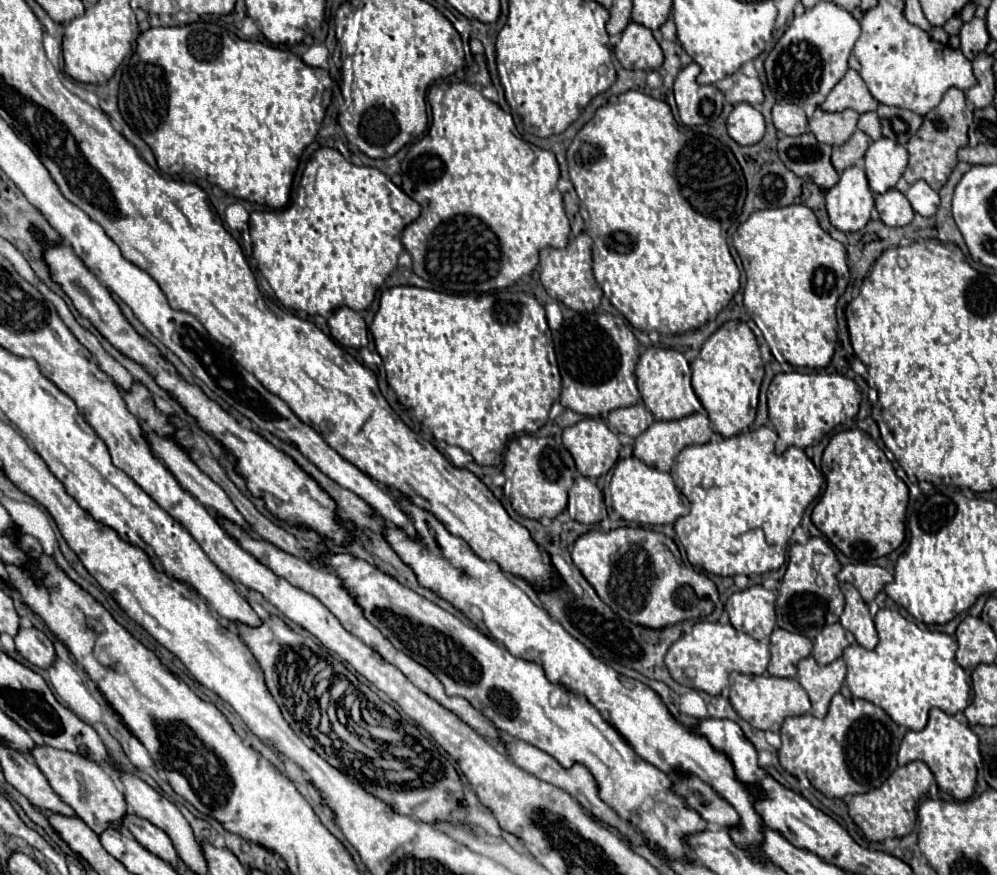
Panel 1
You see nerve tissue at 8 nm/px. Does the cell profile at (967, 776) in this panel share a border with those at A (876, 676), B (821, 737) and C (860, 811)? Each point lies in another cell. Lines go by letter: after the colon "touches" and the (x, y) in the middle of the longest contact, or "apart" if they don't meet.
A: touches (928, 716)
B: touches (898, 748)
C: touches (924, 763)

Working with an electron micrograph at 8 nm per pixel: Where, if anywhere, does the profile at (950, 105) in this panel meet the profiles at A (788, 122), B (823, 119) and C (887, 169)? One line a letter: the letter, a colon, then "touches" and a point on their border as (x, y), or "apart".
A: apart
B: apart
C: touches (907, 160)

